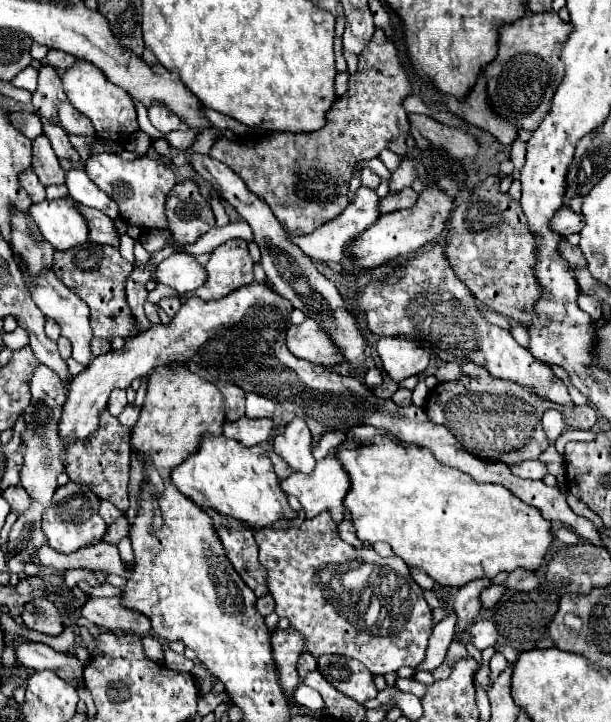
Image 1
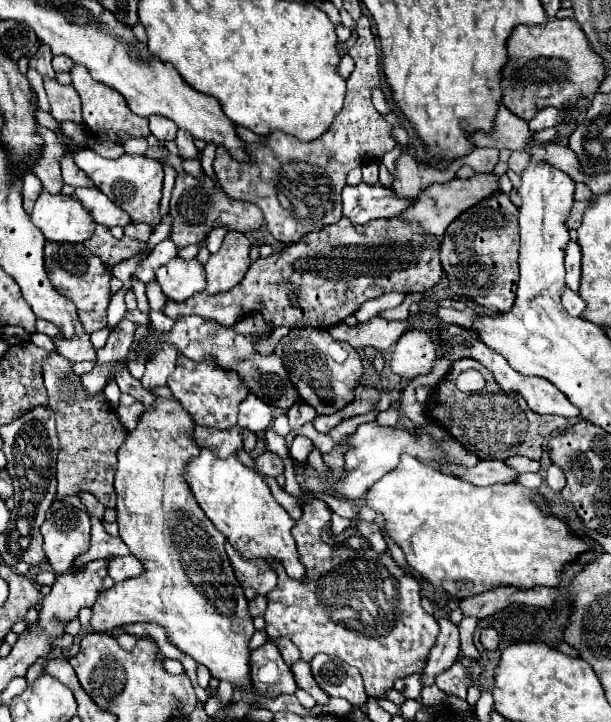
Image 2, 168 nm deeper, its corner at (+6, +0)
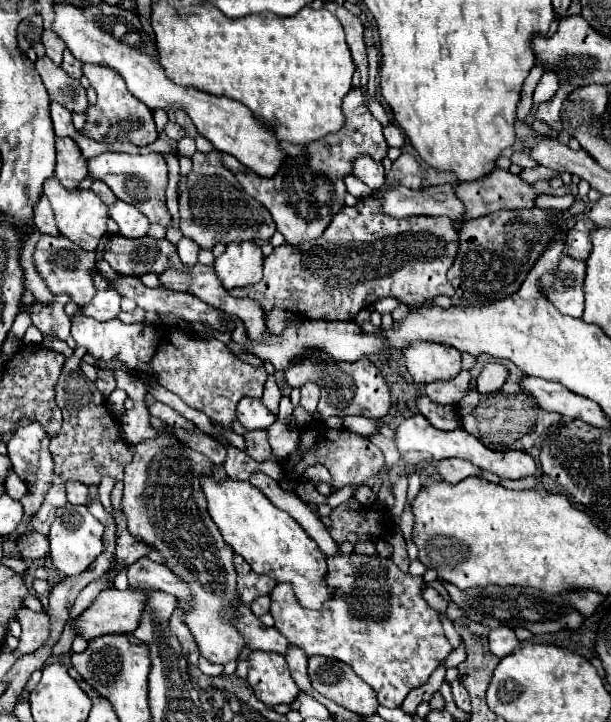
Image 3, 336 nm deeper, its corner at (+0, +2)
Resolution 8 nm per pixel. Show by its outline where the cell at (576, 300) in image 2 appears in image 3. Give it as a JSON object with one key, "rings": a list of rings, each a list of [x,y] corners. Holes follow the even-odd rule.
{"rings":[[[562,256],[558,272],[542,276],[542,290],[552,300],[552,304],[560,312],[576,318],[580,318],[584,310],[584,292],[582,292],[584,270],[586,270],[584,262],[576,262],[570,260],[568,256]]]}

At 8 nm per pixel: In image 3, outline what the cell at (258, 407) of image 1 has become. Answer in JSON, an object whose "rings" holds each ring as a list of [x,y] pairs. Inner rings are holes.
{"rings":[[[242,398],[240,400],[240,424],[248,430],[264,430],[272,426],[276,416],[264,406],[262,398]]]}

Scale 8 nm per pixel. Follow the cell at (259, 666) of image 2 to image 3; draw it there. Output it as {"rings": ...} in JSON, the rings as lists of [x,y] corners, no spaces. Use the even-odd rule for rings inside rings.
{"rings":[[[250,652],[248,684],[252,686],[256,698],[266,706],[292,704],[300,694],[300,688],[292,680],[284,656],[274,652]]]}

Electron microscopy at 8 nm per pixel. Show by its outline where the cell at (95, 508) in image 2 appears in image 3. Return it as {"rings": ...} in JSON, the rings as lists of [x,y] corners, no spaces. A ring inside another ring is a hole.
{"rings":[[[70,482],[68,484],[68,502],[72,504],[88,504],[90,494],[88,494],[88,486],[84,486],[82,482]]]}

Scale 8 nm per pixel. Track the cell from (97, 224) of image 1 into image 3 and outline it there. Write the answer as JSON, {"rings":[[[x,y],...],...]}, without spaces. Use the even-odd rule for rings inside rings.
{"rings":[[[106,236],[102,258],[124,276],[142,276],[146,272],[164,272],[166,268],[182,268],[176,246],[168,240]]]}

